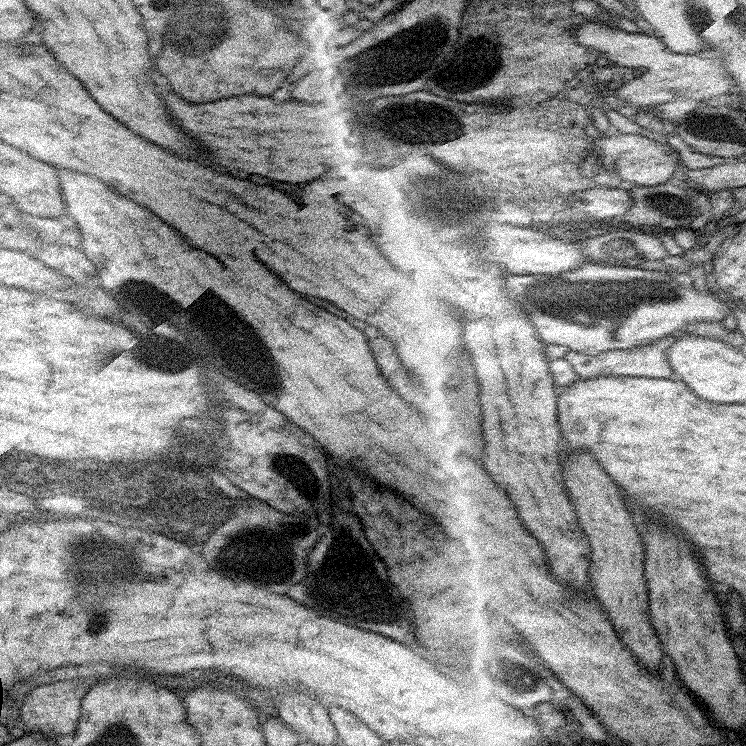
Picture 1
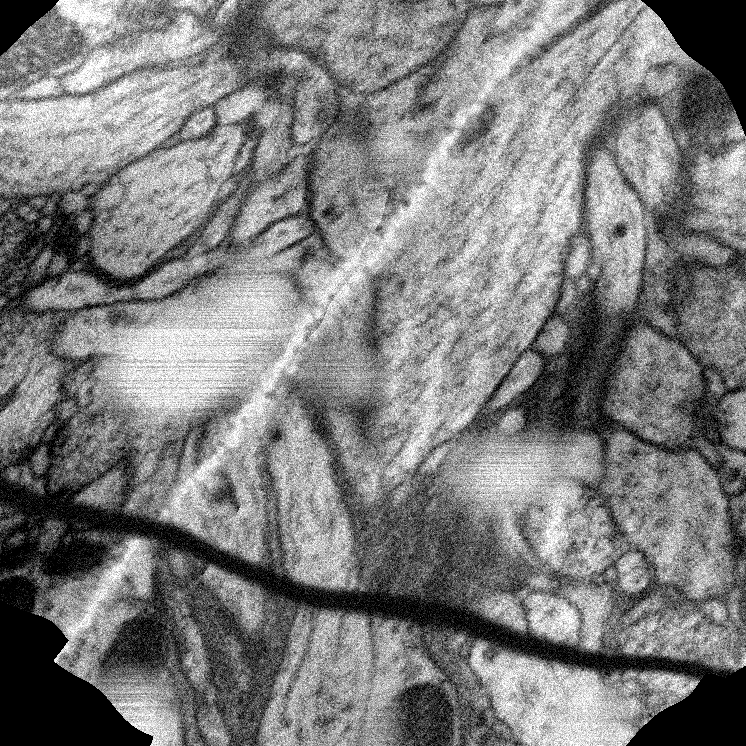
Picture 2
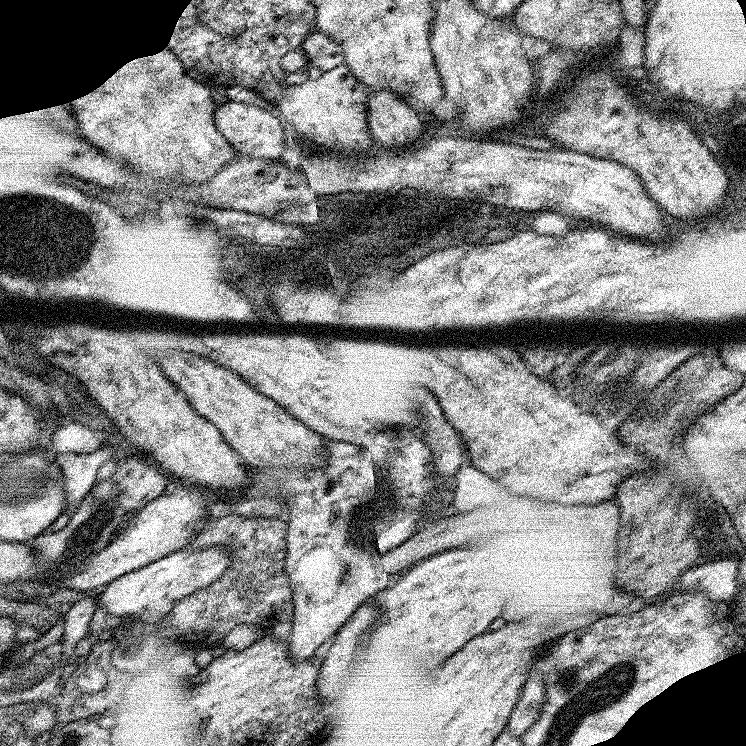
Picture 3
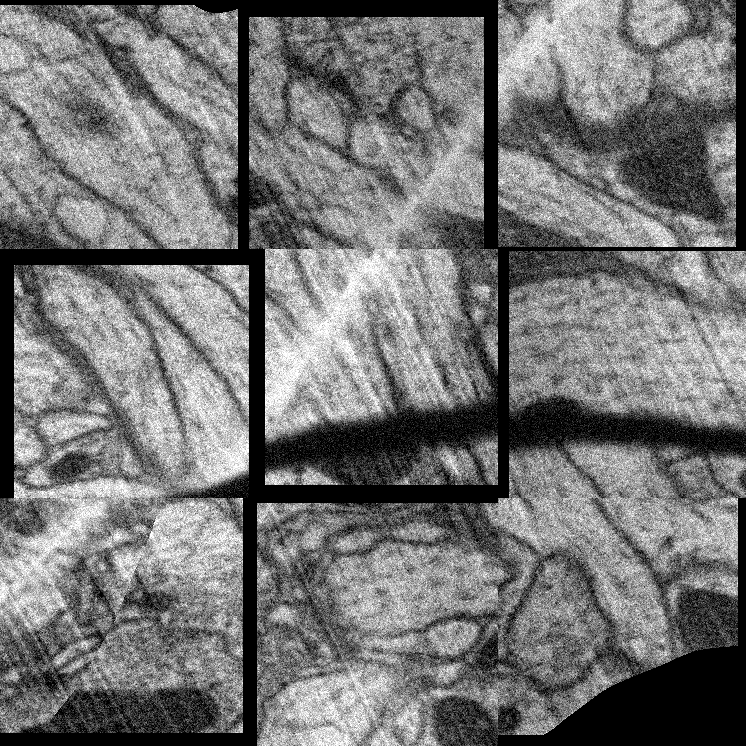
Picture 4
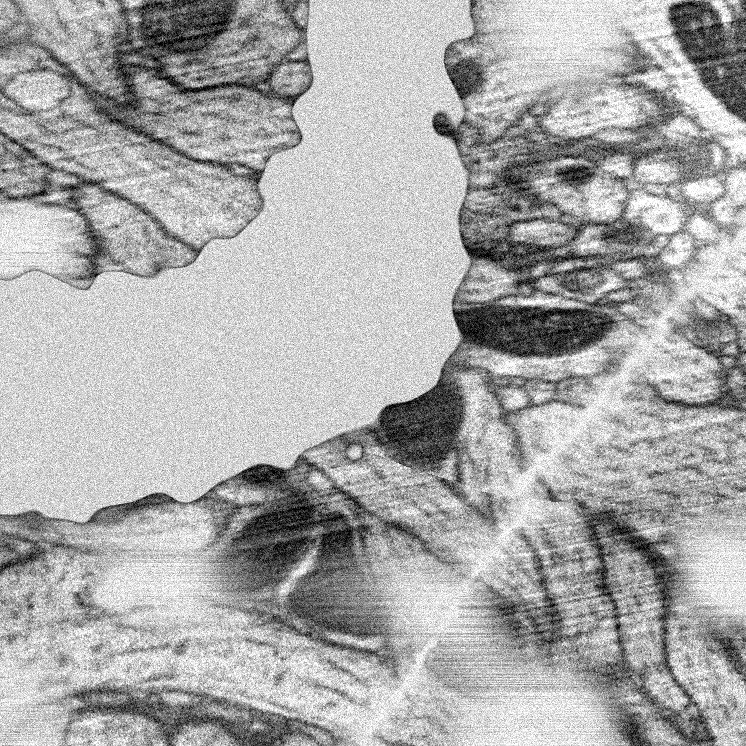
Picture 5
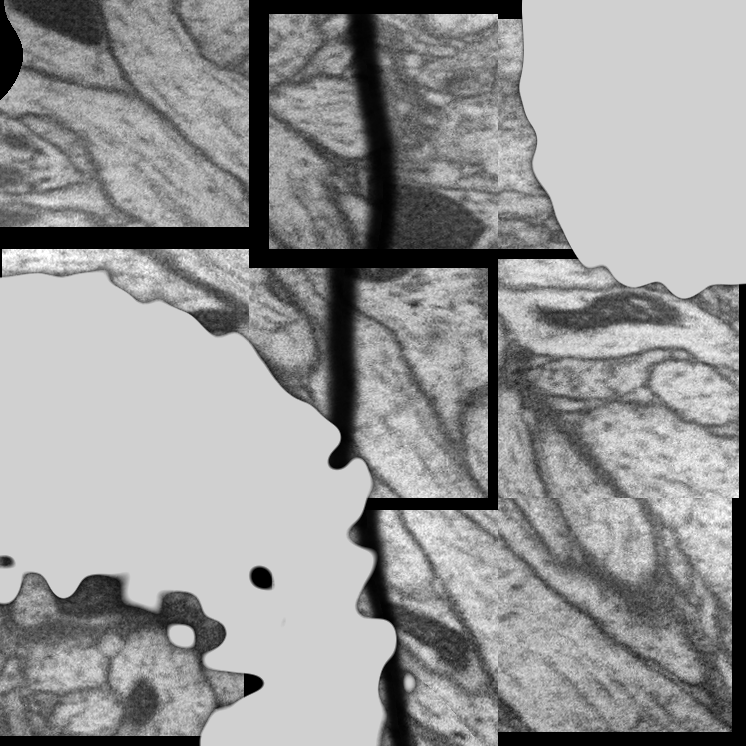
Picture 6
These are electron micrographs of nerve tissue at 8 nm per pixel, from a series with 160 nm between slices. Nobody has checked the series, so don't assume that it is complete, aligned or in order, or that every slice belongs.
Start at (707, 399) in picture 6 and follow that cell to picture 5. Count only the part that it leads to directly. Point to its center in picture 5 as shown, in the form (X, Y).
(681, 371)

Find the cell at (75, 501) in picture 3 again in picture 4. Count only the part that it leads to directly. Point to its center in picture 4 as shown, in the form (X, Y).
(54, 428)

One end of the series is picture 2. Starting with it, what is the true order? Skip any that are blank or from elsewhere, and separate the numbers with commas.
2, 3, 4, 6, 1, 5

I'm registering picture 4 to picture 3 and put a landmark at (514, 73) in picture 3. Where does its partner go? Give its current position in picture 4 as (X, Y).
(630, 133)

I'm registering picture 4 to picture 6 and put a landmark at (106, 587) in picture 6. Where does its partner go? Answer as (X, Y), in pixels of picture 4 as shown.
(666, 130)

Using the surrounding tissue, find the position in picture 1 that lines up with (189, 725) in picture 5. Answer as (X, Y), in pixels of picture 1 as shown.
(198, 714)

